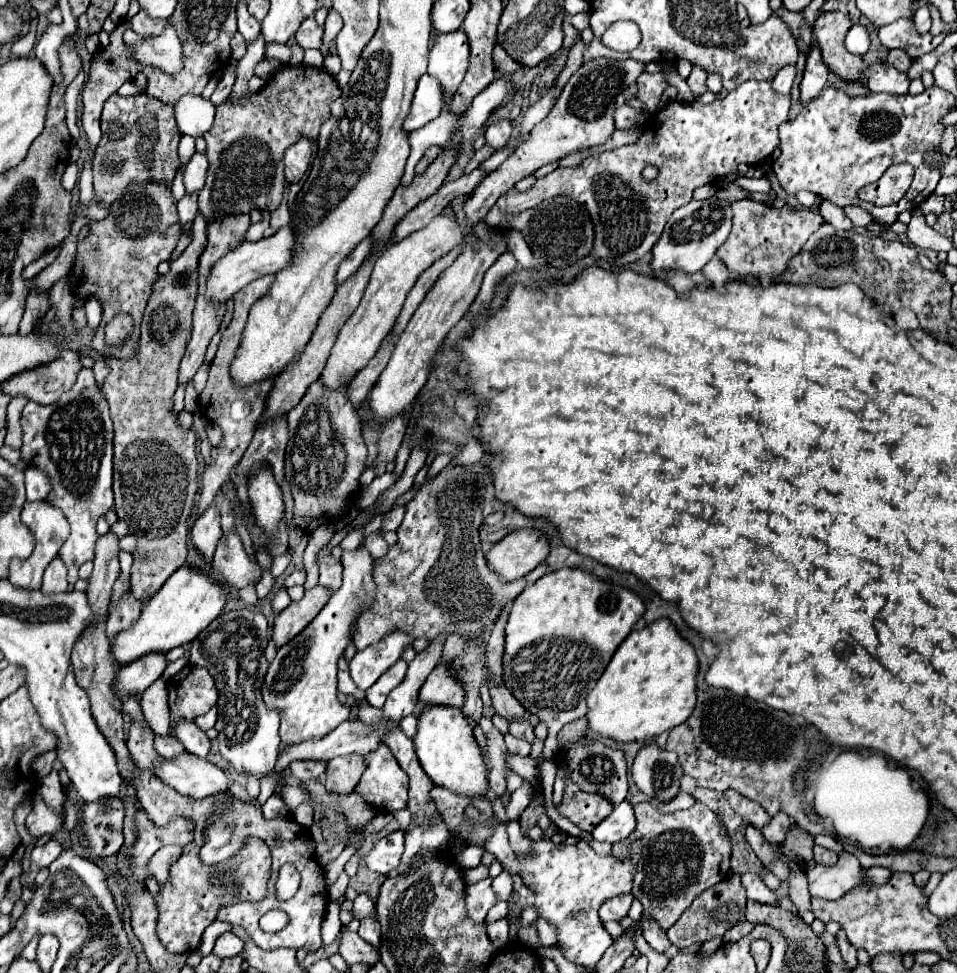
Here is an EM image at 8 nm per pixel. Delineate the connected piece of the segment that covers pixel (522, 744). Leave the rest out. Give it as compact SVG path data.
M507 733L504 736L504 740L509 753L520 755L522 757L530 754L531 744L526 739L518 739L512 736L510 733Z

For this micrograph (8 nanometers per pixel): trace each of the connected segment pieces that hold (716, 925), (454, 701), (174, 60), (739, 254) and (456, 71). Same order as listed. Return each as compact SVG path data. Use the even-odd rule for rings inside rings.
M734 873L734 875L726 877L724 881L720 881L716 887L706 889L706 893L696 897L694 903L682 913L682 917L666 931L666 935L680 949L684 949L696 941L704 943L704 941L724 935L730 927L746 921L744 909L746 909L746 889L740 883L740 875Z
M440 661L436 669L428 675L426 683L418 695L420 703L416 707L416 715L420 713L422 705L452 705L462 707L464 703L464 685L454 677L448 661Z
M170 25L160 37L154 39L144 39L128 29L124 33L124 41L130 45L134 59L138 59L140 63L156 65L166 73L180 71L180 39L176 37L176 31Z
M752 199L732 203L732 213L732 231L728 239L720 245L716 255L720 257L720 261L724 261L728 271L736 273L736 279L740 277L740 281L748 279L748 275L752 279L760 279L764 275L768 275L770 279L780 277L780 273L784 273L794 255L800 253L808 237L824 223L822 215L810 209L796 211L790 205L774 209L766 203L758 203Z
M462 29L448 35L436 35L428 57L428 75L436 77L444 97L452 97L468 69L468 39Z

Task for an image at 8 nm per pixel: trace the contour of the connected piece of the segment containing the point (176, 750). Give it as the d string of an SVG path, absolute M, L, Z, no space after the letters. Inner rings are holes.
M156 735L154 747L156 747L156 751L158 751L164 759L176 759L180 753L184 753L184 747L182 747L180 741L176 741L176 737L172 737L172 735L166 735L166 737Z

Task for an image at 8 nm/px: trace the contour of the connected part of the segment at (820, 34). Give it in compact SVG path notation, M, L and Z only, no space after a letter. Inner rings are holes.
M828 11L814 23L814 35L822 51L824 63L844 81L858 81L862 75L862 57L844 49L844 35L852 27L850 19L840 11Z

